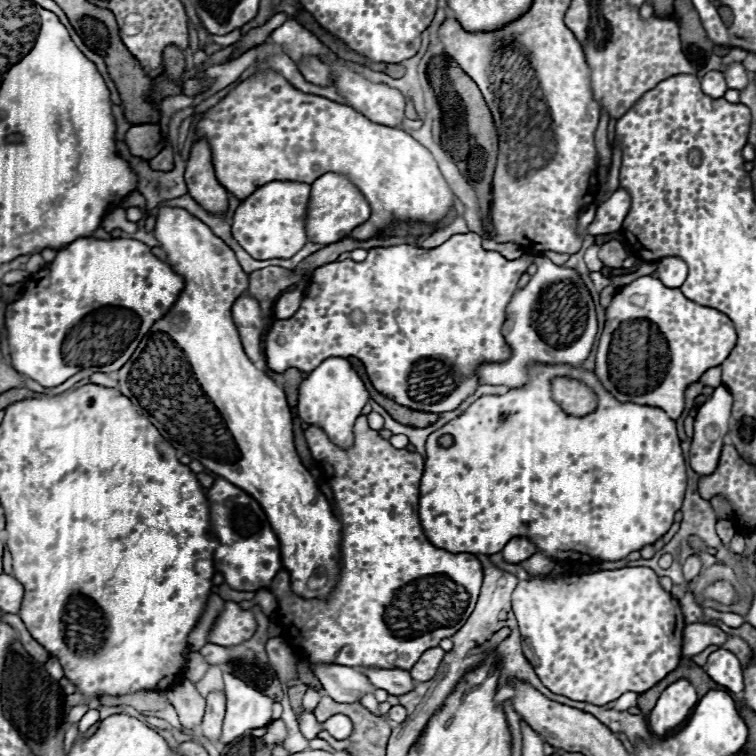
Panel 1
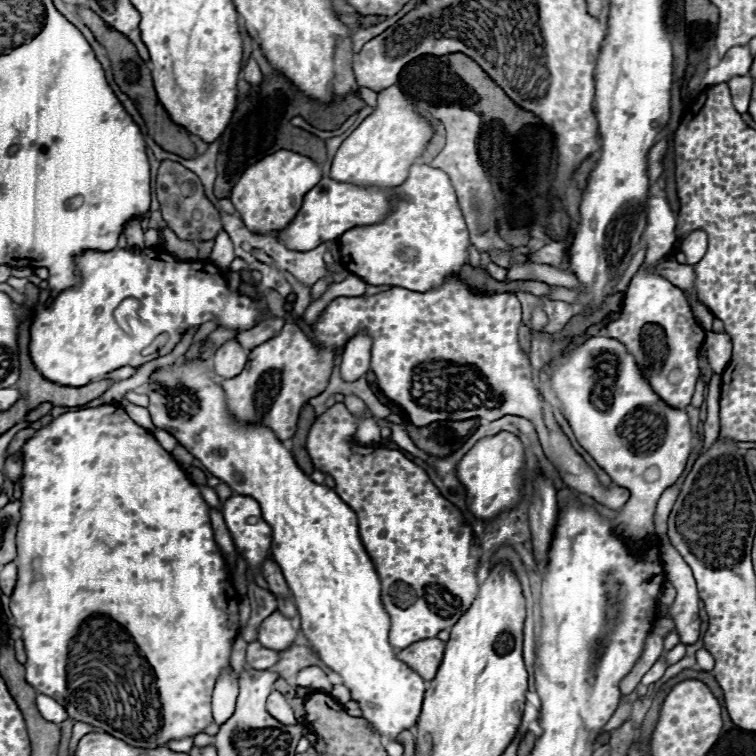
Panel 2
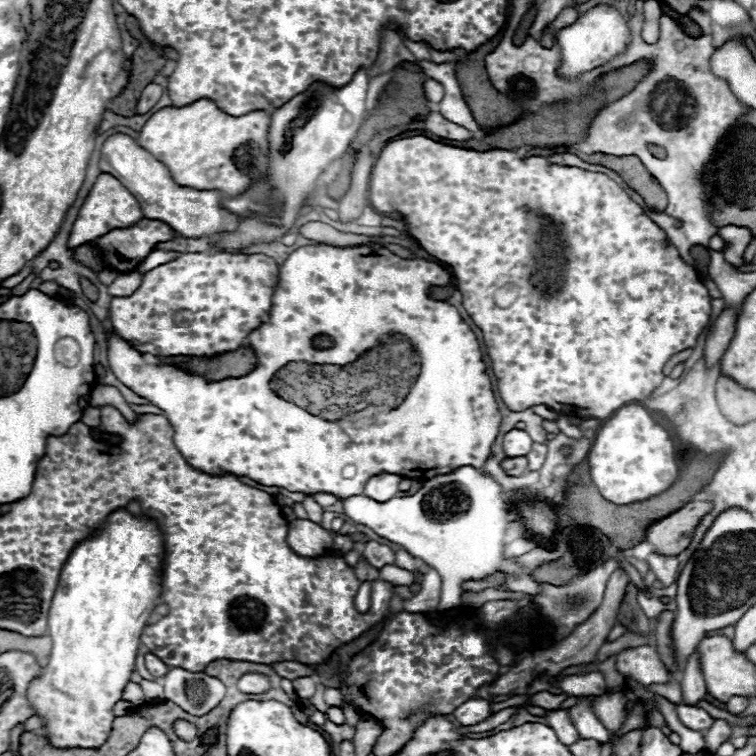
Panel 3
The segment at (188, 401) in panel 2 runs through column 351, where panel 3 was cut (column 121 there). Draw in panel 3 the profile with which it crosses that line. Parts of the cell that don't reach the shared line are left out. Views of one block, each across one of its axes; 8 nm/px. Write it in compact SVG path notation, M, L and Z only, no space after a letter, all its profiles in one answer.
M124 508L112 512L92 536L78 542L64 562L48 612L48 636L52 638L50 660L44 674L28 688L28 698L36 714L46 720L40 732L48 734L58 748L98 748L106 742L114 720L112 706L122 698L122 688L134 672L140 634L160 604L162 568L164 536L156 520L132 516Z

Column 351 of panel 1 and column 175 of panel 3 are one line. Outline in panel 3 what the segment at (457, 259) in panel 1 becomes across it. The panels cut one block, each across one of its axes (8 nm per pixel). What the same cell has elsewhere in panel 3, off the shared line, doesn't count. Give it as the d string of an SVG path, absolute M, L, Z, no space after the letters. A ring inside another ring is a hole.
M196 252L196 254L182 254L180 258L172 260L172 262L166 262L166 264L160 264L156 268L152 268L148 274L144 274L142 278L142 284L140 288L132 294L132 296L114 296L110 300L110 306L108 306L108 314L110 314L110 322L116 330L116 334L126 340L134 350L138 352L150 352L152 356L160 356L160 358L166 358L166 356L214 356L218 352L230 352L230 348L238 348L238 344L244 342L244 338L256 330L262 322L268 320L268 314L270 314L270 304L272 304L272 296L274 296L274 288L278 284L278 264L264 256L264 254L230 254L230 252L216 252L216 254L206 254L206 252ZM180 310L186 310L190 312L190 318L186 320L176 320L176 314Z

